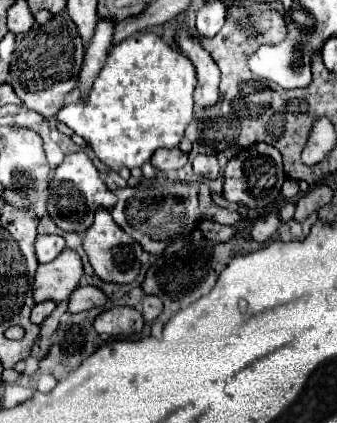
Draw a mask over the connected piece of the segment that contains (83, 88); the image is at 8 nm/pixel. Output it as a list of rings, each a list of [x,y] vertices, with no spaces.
[[[99,18],[97,26],[95,26],[95,34],[85,50],[85,60],[83,60],[83,68],[81,68],[81,74],[79,74],[79,84],[77,84],[77,90],[79,90],[79,100],[87,96],[87,92],[91,90],[99,70],[103,68],[105,64],[105,58],[107,58],[107,52],[111,48],[111,40],[113,40],[113,30],[115,30],[115,20],[107,20],[107,18]]]

